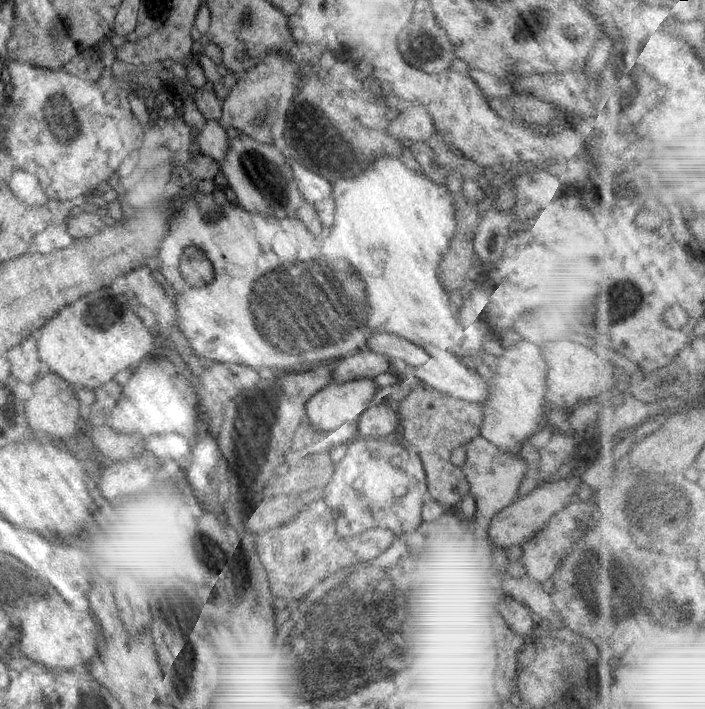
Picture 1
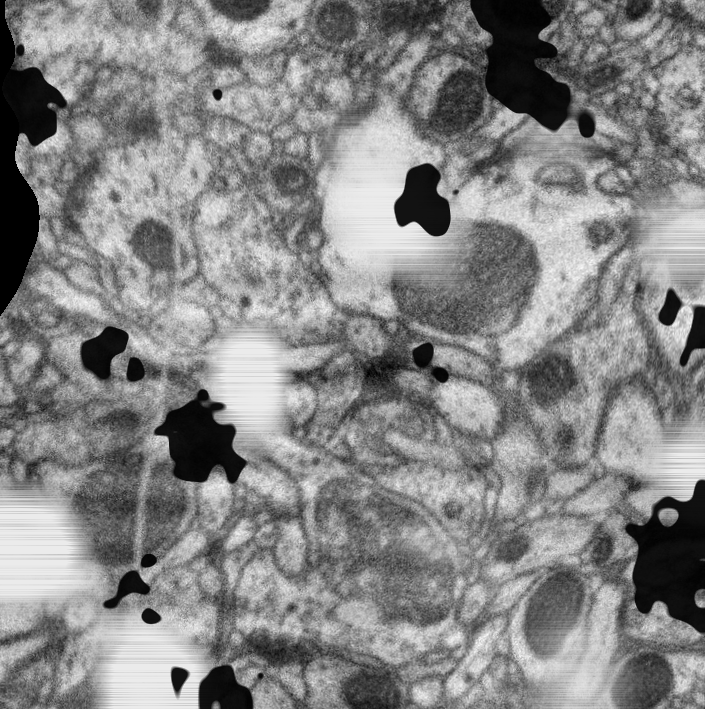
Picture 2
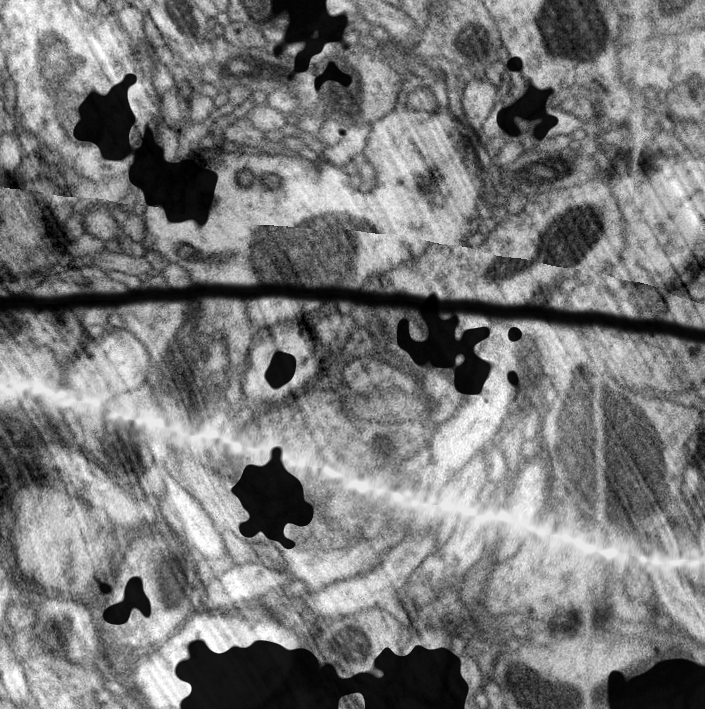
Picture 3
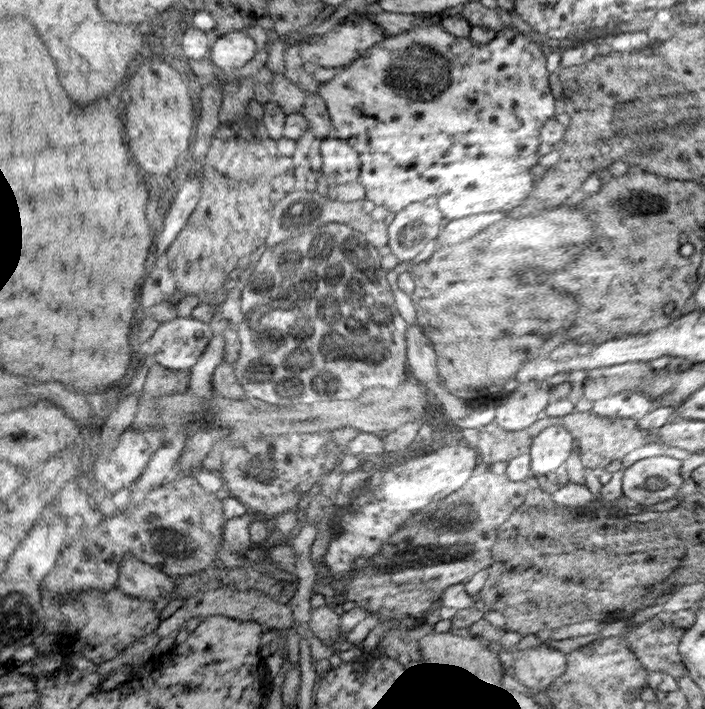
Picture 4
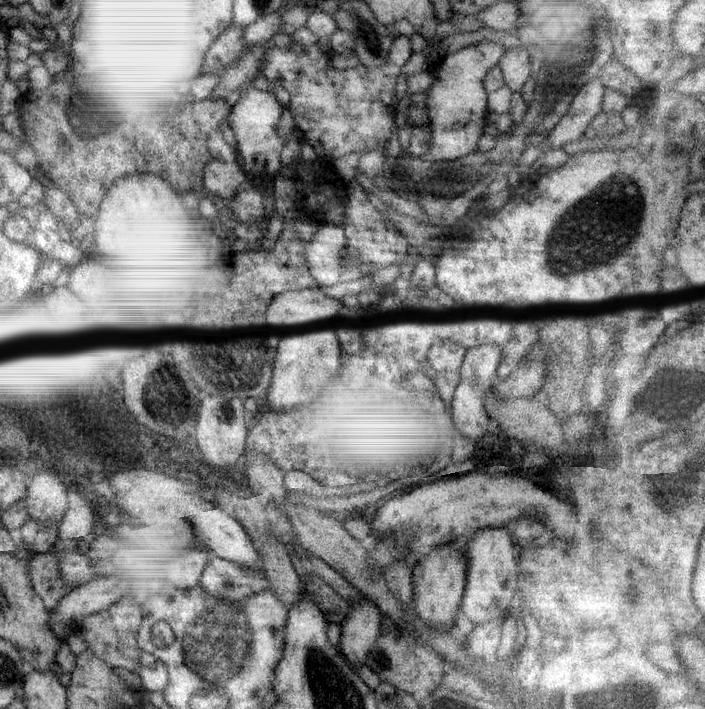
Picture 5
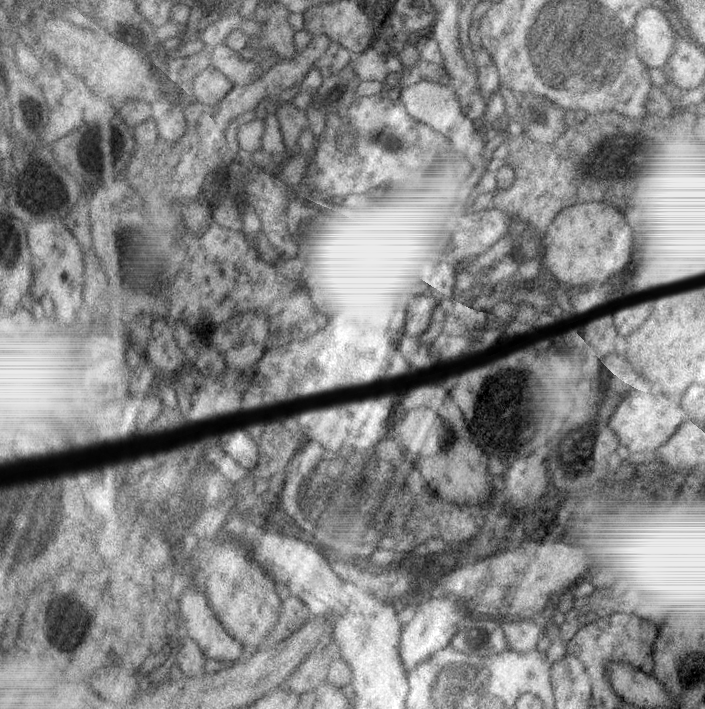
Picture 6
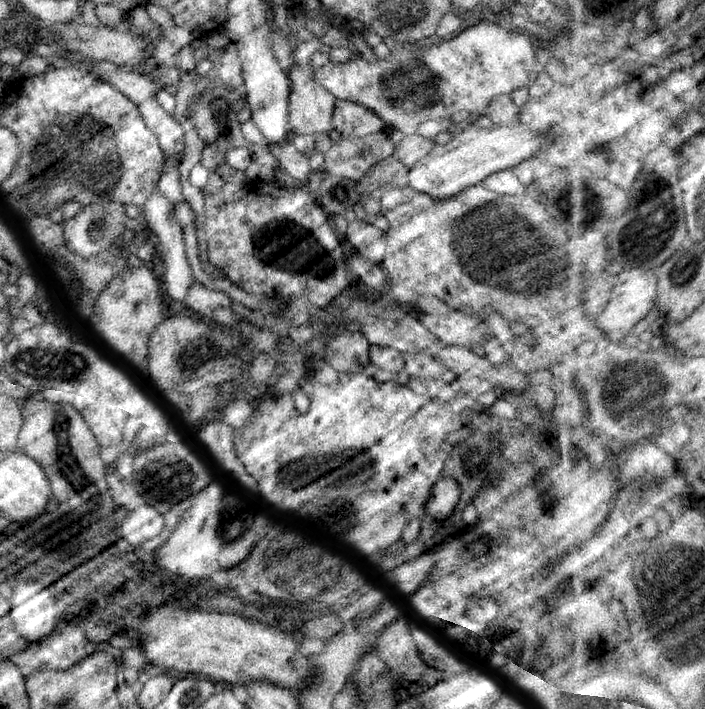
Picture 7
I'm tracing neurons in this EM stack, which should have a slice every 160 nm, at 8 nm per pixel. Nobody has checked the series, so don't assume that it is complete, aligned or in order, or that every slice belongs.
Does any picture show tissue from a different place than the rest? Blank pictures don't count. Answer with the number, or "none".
4

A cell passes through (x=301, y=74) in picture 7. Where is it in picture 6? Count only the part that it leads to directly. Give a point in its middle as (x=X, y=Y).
(x=352, y=25)

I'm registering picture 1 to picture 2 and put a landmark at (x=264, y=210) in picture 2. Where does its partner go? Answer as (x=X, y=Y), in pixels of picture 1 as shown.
(x=512, y=233)

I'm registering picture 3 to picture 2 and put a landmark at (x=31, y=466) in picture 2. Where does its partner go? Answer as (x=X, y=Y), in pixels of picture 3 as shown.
(x=704, y=421)

